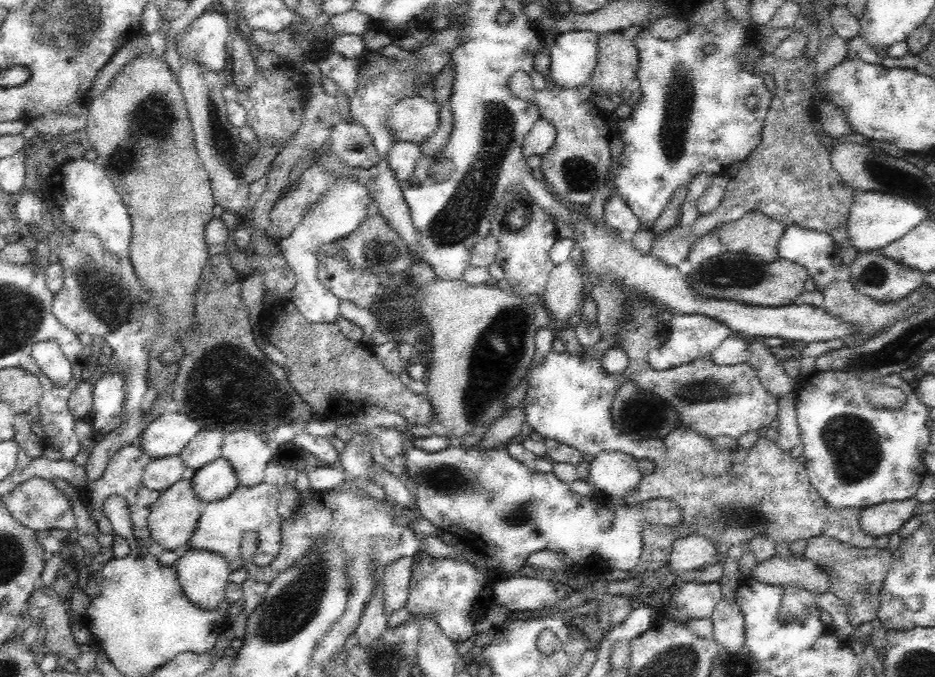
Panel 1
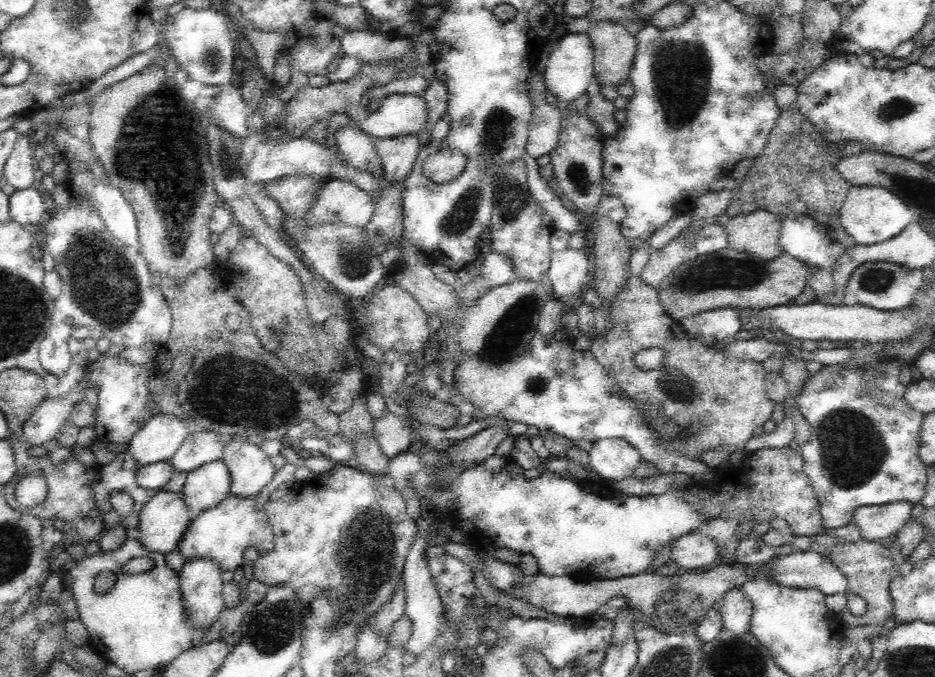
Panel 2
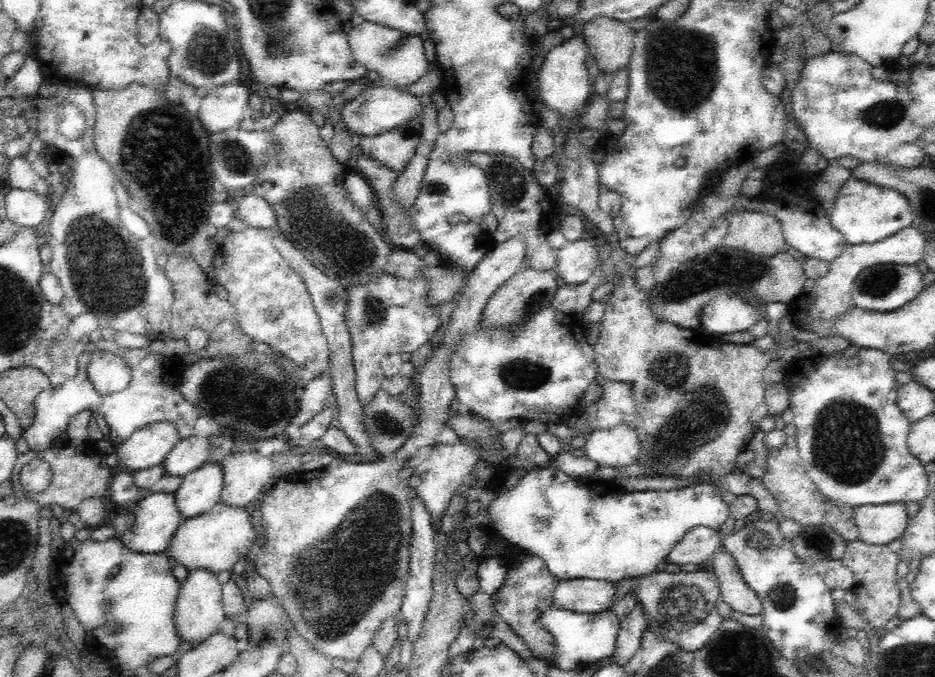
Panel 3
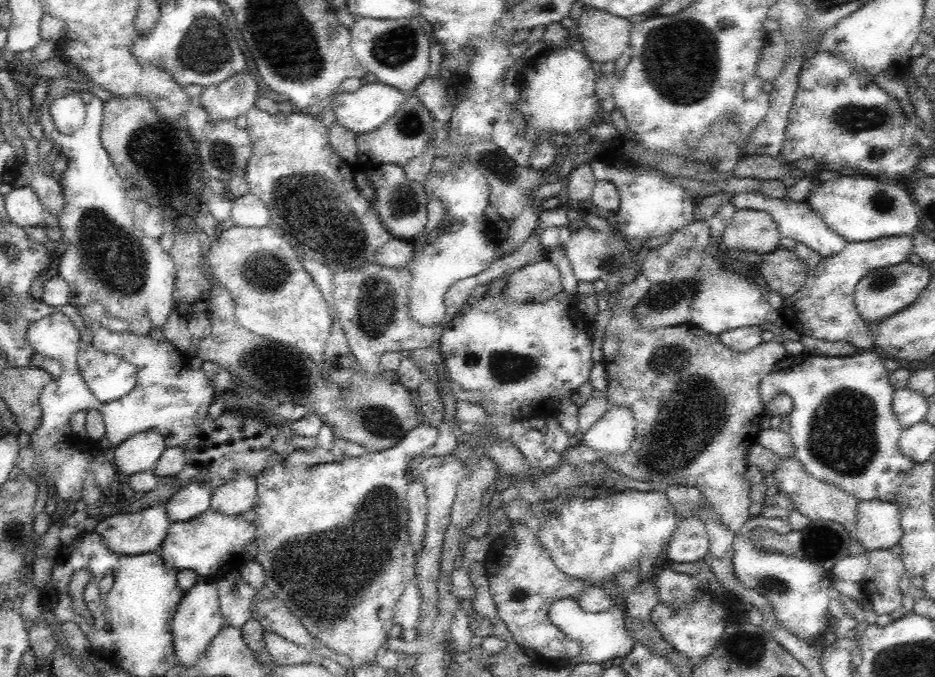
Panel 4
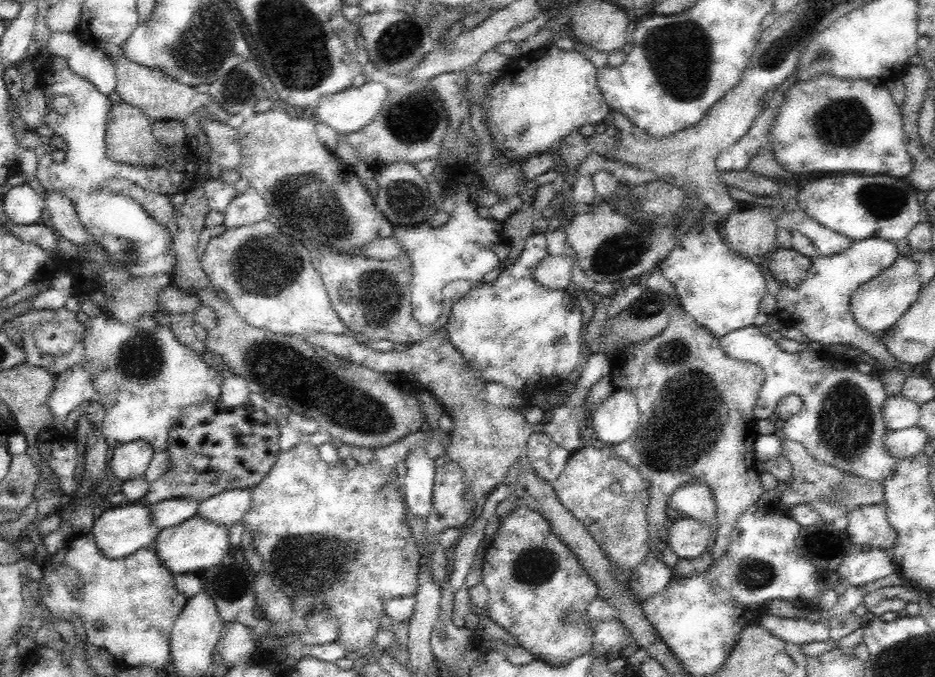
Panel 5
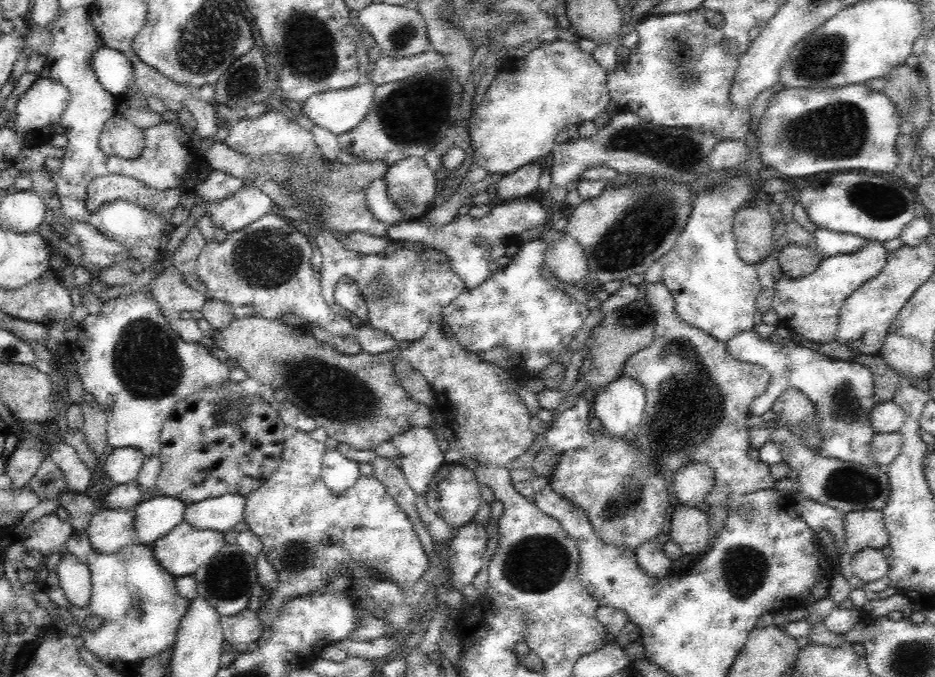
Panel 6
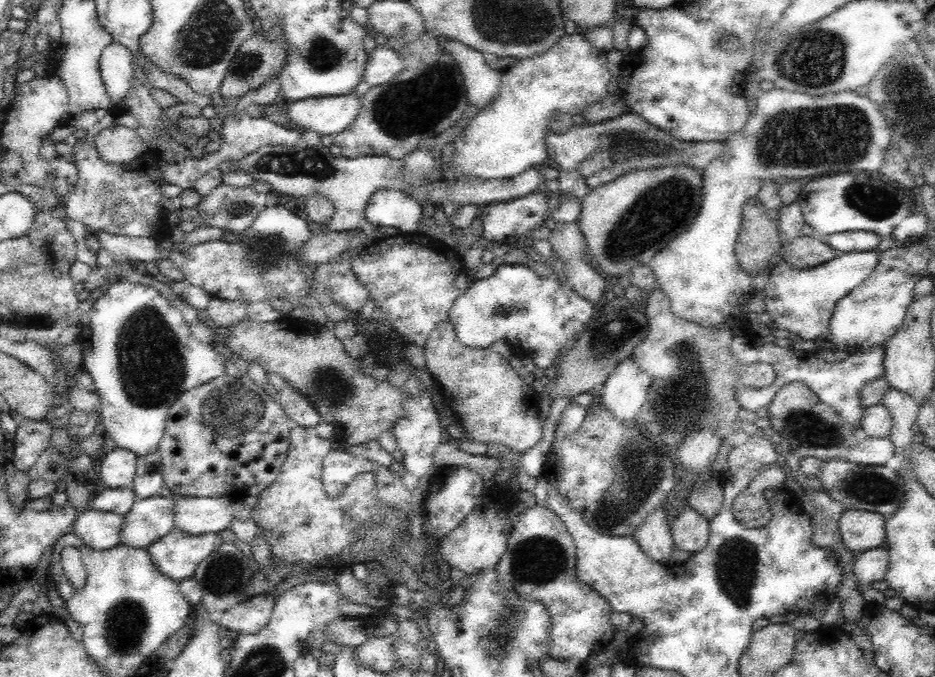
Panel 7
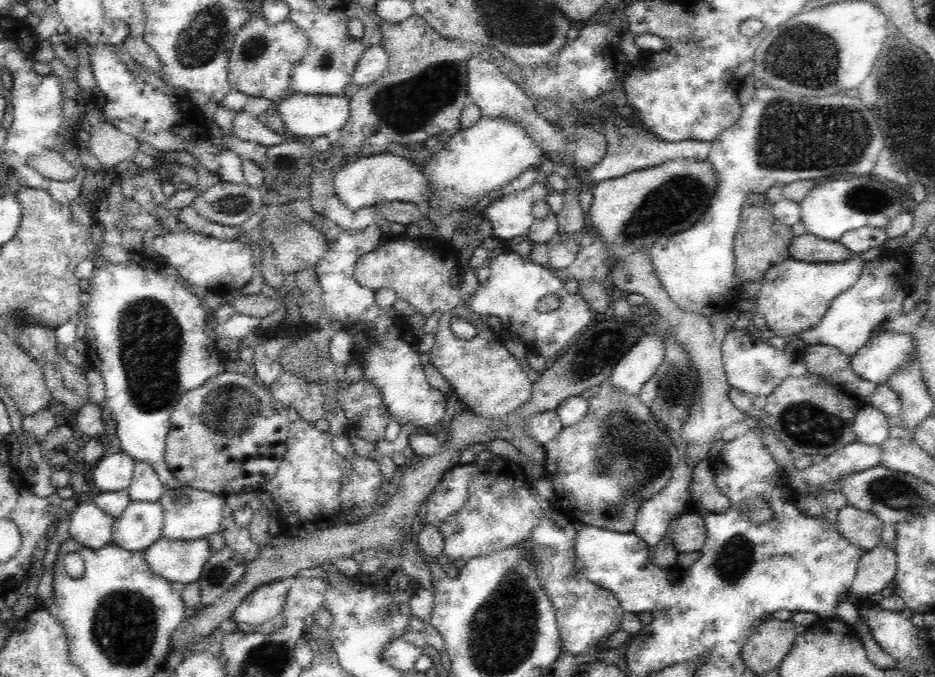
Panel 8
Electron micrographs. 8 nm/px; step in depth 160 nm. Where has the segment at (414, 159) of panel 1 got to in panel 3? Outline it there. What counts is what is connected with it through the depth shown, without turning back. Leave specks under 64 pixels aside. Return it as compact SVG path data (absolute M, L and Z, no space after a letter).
M416 114L414 118L393 130L381 132L376 136L356 138L356 149L366 157L395 170L399 175L416 152L420 129L420 115Z

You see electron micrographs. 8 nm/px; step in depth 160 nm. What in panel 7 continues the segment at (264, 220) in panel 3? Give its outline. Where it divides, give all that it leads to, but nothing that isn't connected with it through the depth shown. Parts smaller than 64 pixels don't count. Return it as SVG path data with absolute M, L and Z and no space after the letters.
M223 182L197 204L205 226L213 226L239 235L250 228L260 212L274 200L272 194L258 193L250 187Z

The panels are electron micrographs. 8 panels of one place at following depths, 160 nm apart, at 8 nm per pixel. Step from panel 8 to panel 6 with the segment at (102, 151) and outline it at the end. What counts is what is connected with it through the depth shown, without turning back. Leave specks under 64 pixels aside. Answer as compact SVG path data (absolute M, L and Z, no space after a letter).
M116 112L104 123L98 144L109 157L132 160L144 150L145 131L132 119Z

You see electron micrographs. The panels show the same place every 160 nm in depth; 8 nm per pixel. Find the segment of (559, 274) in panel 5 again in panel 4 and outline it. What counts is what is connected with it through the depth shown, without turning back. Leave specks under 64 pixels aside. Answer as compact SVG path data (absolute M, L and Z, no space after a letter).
M548 258L512 271L503 289L506 296L520 302L546 302L562 290L560 271Z

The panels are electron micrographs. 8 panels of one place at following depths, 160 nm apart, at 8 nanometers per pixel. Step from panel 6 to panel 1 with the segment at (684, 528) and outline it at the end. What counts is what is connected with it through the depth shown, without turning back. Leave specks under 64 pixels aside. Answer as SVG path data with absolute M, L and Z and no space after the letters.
M692 533L680 537L672 546L669 566L676 571L702 569L719 558L717 546L703 534Z

